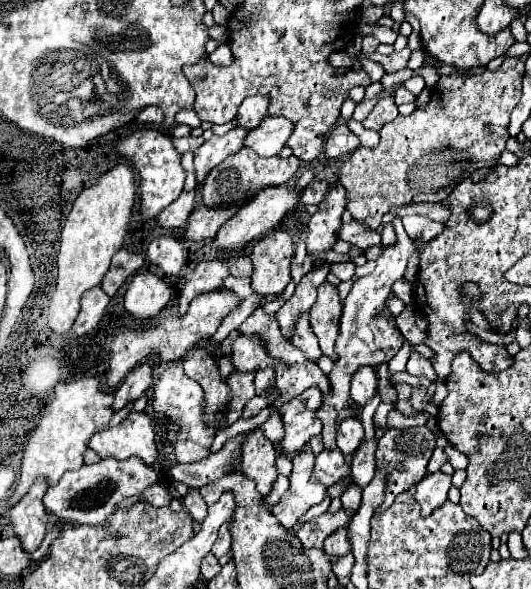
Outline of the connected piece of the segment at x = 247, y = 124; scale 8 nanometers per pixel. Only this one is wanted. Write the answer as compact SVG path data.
M247 97L239 111L237 111L237 125L245 127L245 129L253 129L257 127L257 123L261 123L263 117L267 117L267 105L269 101L265 97Z

